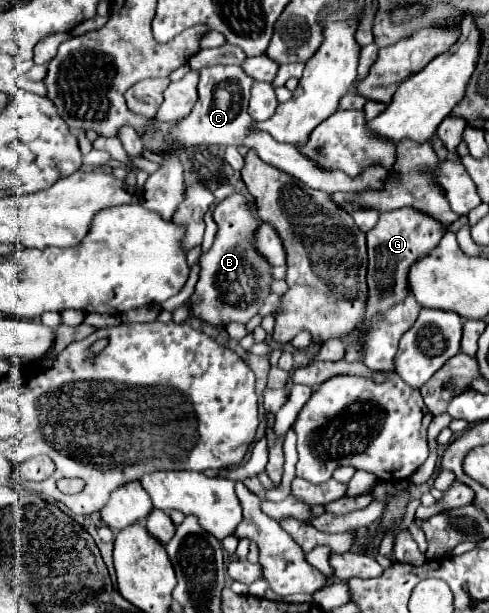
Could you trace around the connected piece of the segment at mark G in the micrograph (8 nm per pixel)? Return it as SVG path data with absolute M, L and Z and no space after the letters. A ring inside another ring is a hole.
M395 209L389 213L381 213L379 223L367 233L367 249L369 249L369 299L367 299L367 315L371 319L379 311L389 309L395 301L403 301L407 293L407 273L409 267L423 255L427 255L435 245L439 245L445 235L445 225L427 217L427 213L419 213L417 209Z

